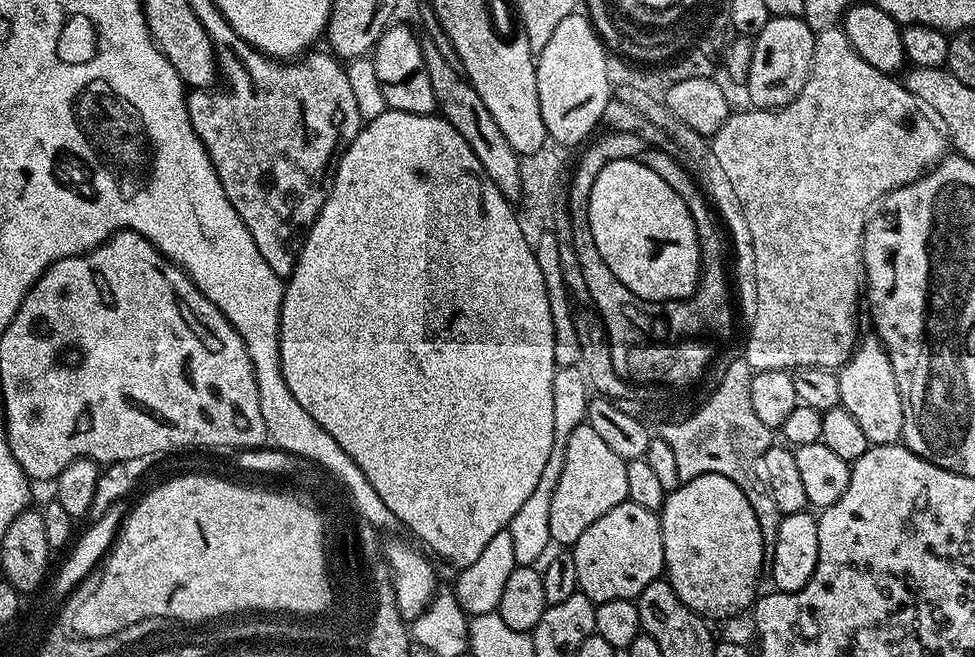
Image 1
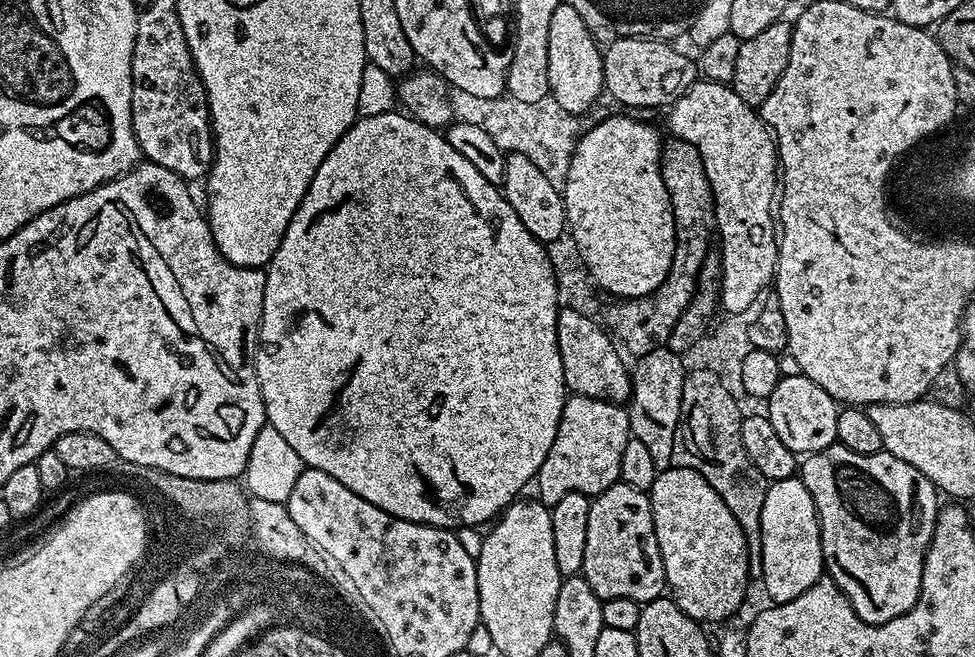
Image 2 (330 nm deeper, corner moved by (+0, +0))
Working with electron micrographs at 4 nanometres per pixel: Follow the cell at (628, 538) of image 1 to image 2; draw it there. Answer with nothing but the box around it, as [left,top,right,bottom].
[582,482,665,602]

